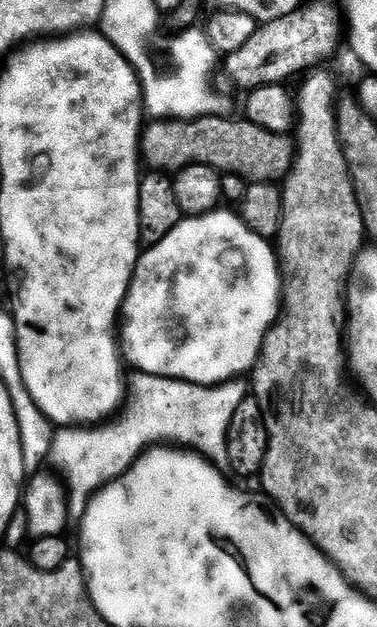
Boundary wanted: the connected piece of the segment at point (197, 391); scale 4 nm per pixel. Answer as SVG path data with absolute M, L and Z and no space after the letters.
M136 374L133 377L130 401L119 418L99 426L61 427L55 433L47 463L56 467L55 475L67 491L68 515L73 521L84 517L92 497L101 488L119 478L153 446L179 446L199 454L216 469L228 468L228 423L232 420L232 411L249 395L247 383L229 382L220 391L212 386L197 386L161 376Z

